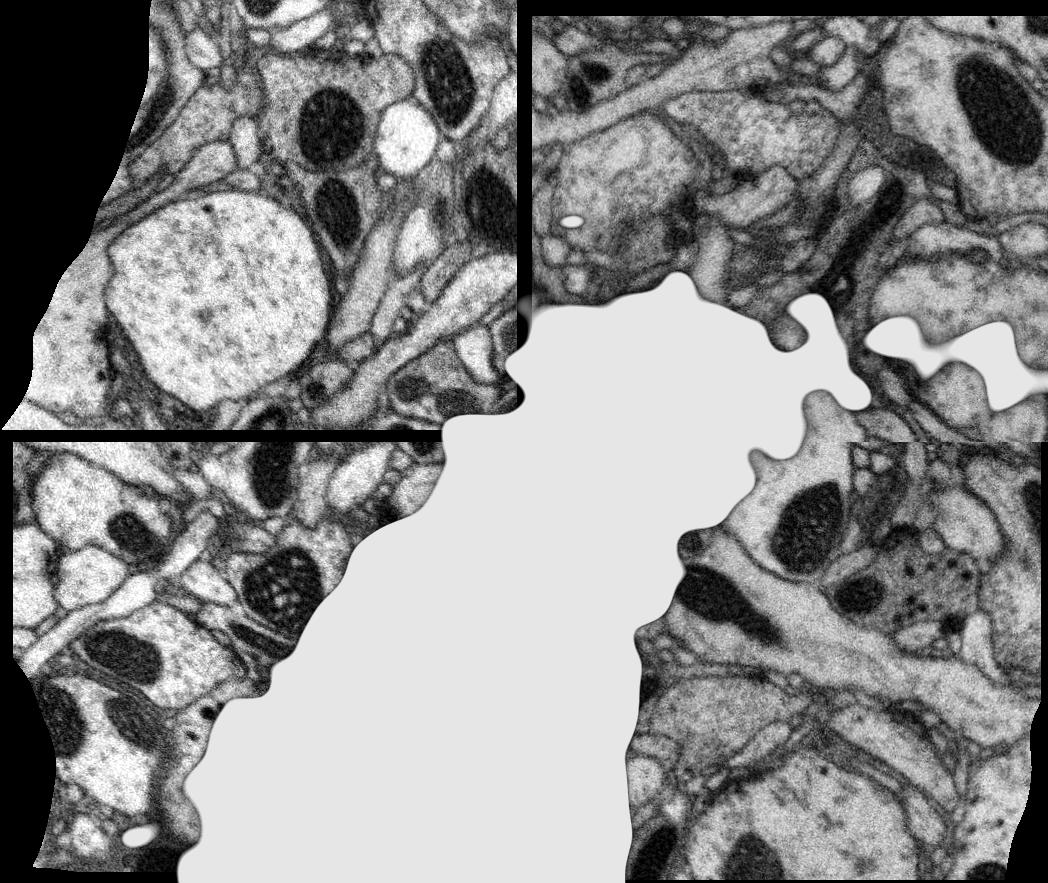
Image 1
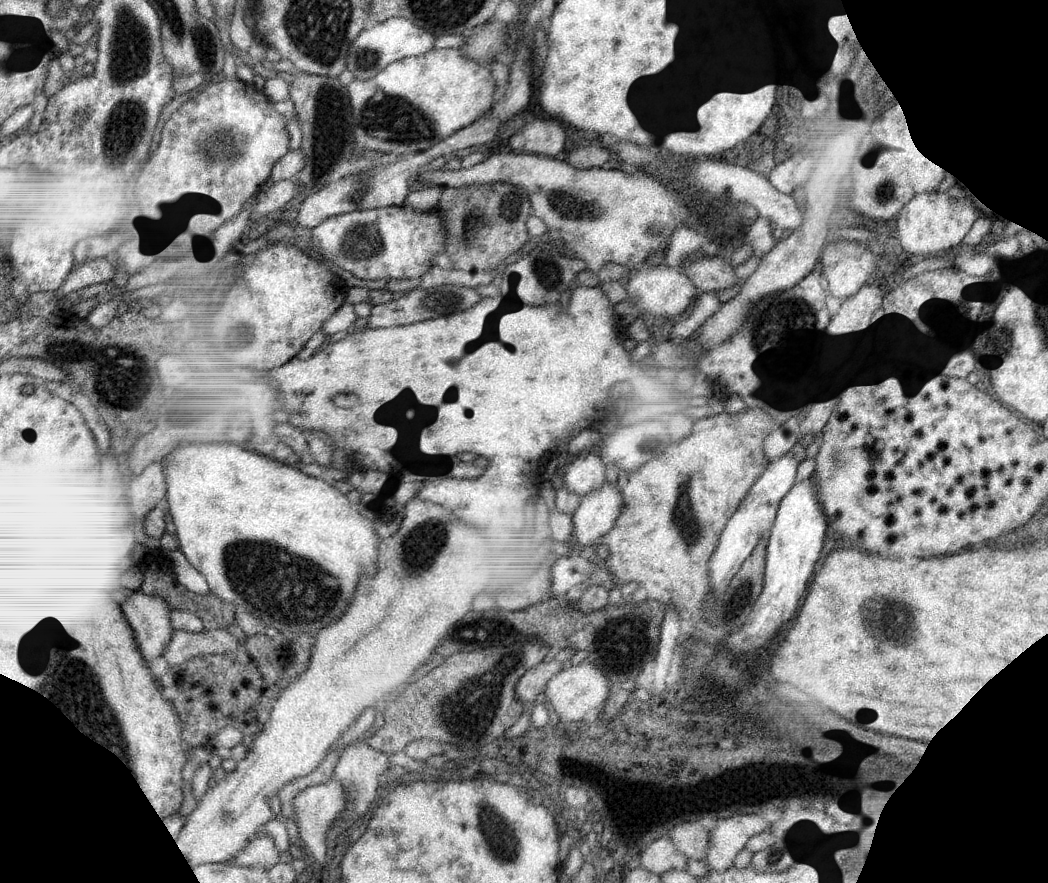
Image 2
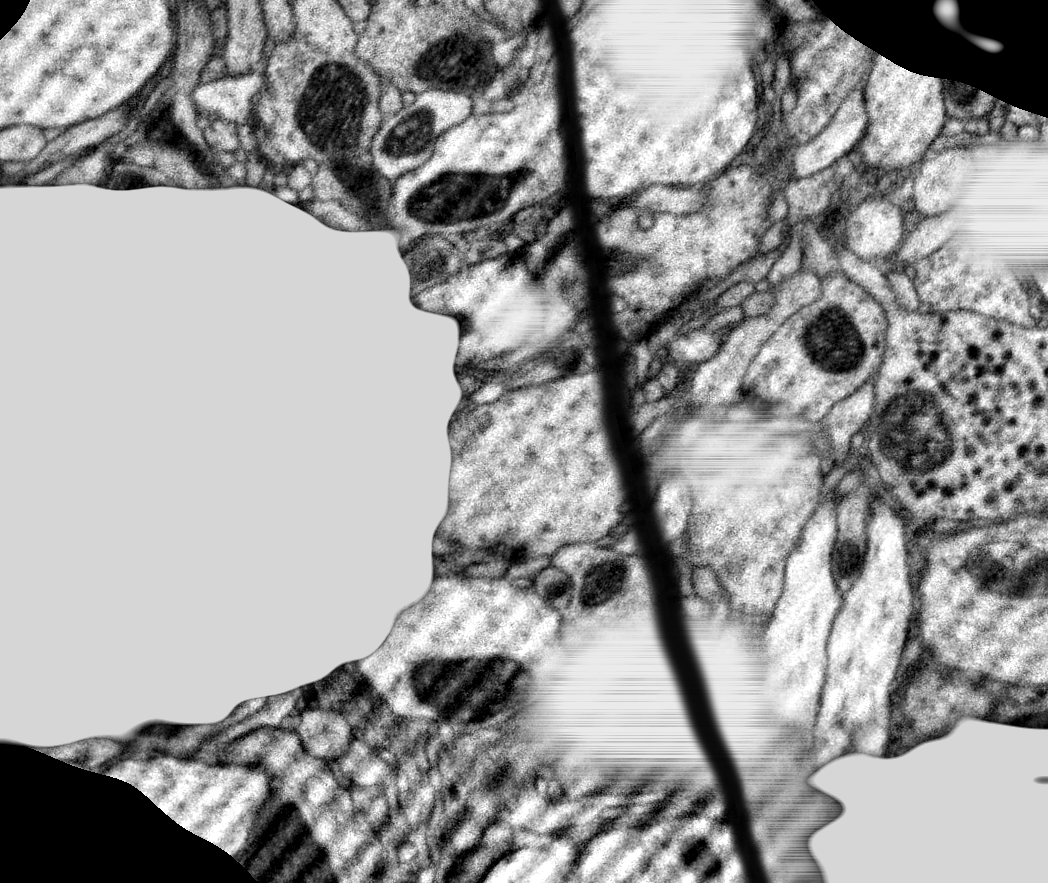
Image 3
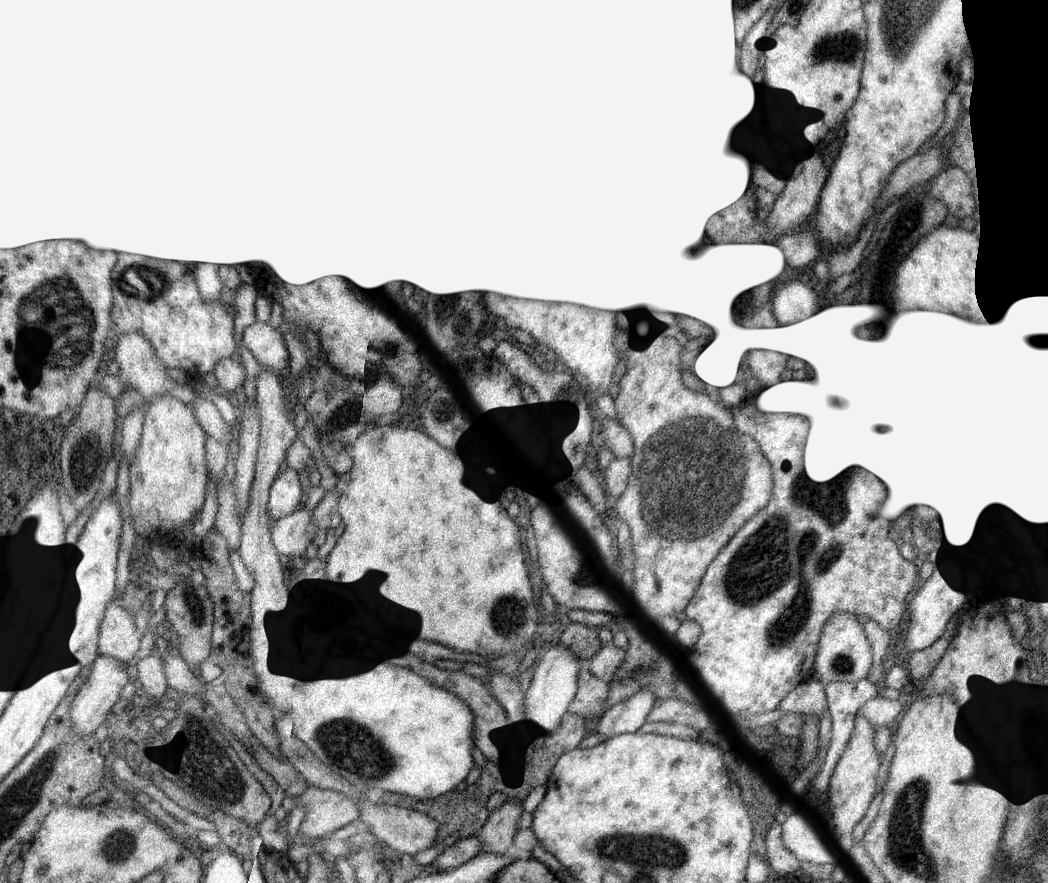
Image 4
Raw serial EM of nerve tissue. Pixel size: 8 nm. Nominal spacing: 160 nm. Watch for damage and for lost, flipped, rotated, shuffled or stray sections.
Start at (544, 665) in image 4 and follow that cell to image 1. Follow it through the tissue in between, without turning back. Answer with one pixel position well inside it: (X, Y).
(882, 423)

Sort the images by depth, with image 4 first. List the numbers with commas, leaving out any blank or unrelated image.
4, 3, 2, 1

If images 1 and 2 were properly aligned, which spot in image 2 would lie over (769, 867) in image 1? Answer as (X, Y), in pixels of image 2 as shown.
(493, 849)

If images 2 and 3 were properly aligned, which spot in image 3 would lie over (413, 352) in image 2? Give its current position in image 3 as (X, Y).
(528, 422)

